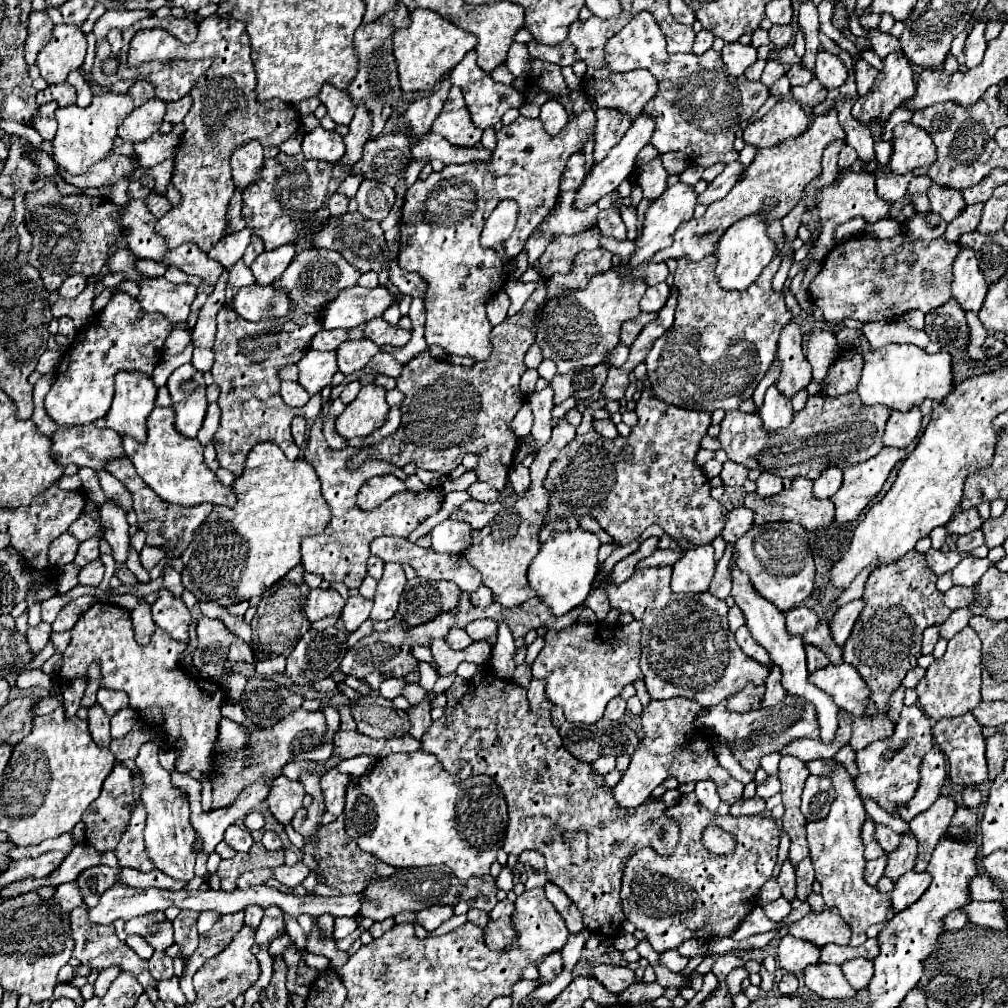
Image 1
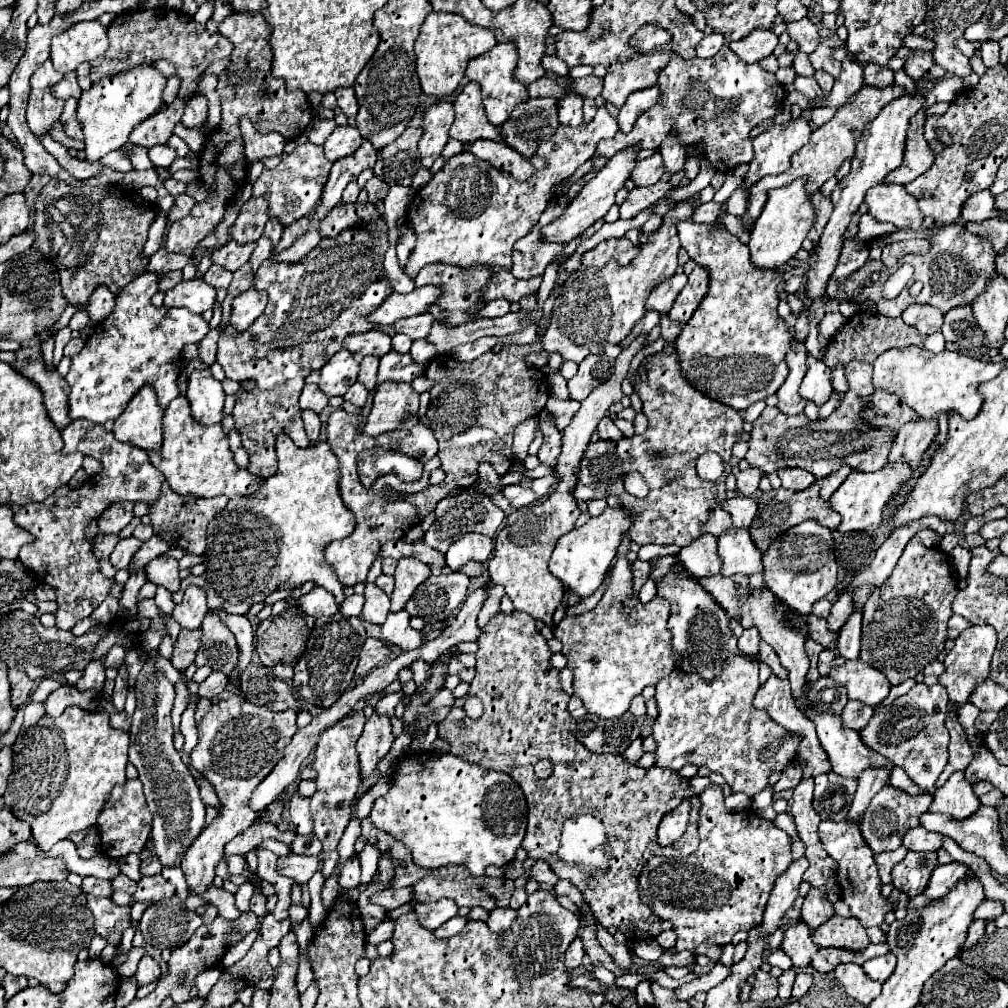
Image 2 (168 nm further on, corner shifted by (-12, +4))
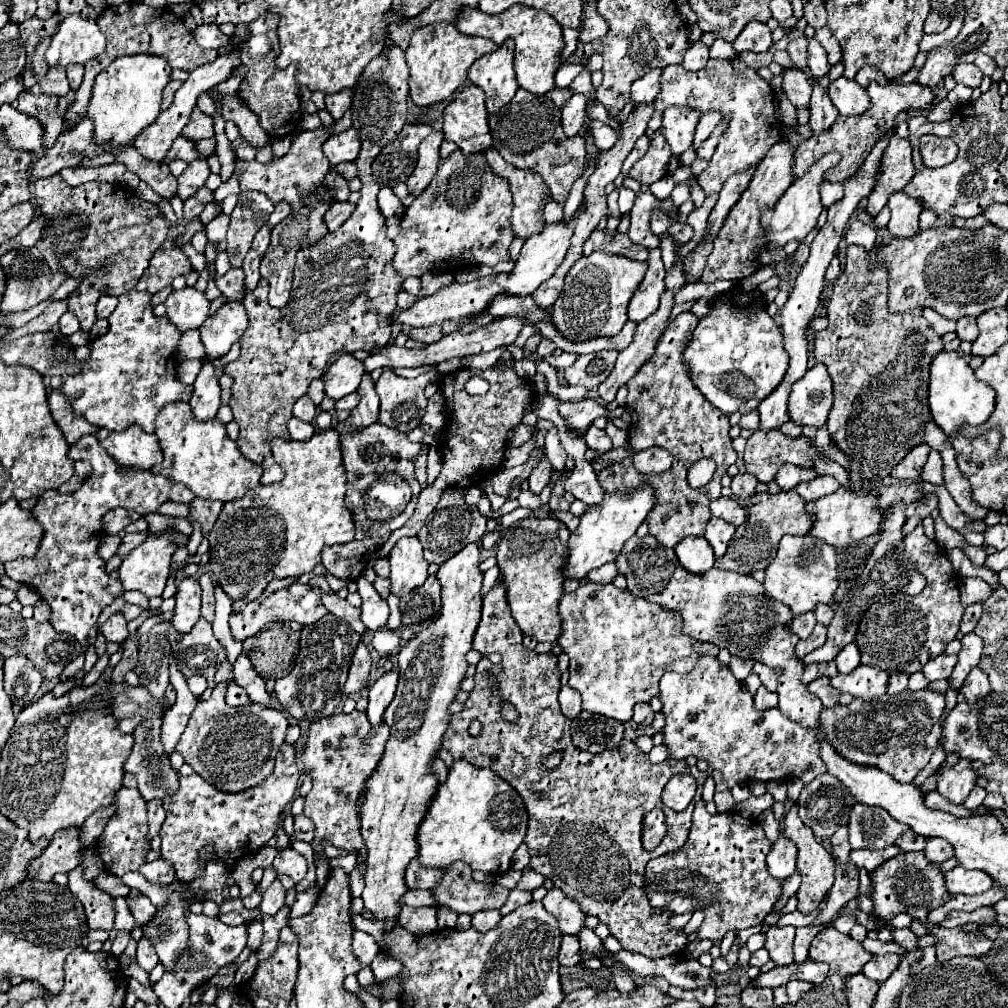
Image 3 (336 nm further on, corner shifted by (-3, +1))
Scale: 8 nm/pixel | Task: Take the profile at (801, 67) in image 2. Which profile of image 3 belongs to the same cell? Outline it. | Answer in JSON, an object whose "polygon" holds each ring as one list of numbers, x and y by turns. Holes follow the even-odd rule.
{"polygon":[[801,35,801,37,793,39,789,43,789,47,787,47,787,51,789,51,789,55,791,55,791,59,793,59,793,63,795,63,797,69,803,69,807,65,807,55,809,55,807,53,807,45,809,45,807,37]]}

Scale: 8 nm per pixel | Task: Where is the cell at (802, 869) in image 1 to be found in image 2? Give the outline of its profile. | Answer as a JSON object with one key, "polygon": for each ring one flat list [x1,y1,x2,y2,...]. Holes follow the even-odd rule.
{"polygon":[[810,888,808,896,804,900,804,906,802,906,802,920,808,922,810,930,814,930,822,922,826,922,830,916,834,916,834,910,826,898,826,892]]}

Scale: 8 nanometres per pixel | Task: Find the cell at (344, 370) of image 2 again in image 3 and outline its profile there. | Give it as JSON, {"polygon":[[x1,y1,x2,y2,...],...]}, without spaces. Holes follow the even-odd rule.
{"polygon":[[351,353,341,355,337,359,337,363,329,369,329,373,321,377,325,383,325,395,329,395,333,399,341,399,341,397,357,391,363,373,365,373,363,361,355,359]]}

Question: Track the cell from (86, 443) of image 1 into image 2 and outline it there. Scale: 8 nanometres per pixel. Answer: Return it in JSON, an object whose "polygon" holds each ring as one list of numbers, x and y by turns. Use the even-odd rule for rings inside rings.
{"polygon":[[84,418,72,420,66,428,62,428,62,438,64,454,82,452,92,456,102,462,102,472,88,478,80,488,63,486,46,502,22,506,20,512,14,514,14,522,34,536,32,544,22,546,18,558,38,576,38,580,50,584,56,590,56,626,70,630,78,620,84,620,92,614,94,608,100,606,114,582,100,574,98,560,92,554,92,544,84,540,86,524,120,500,152,502,158,498,158,490,164,478,162,472,150,464,148,454,142,448,130,446,128,442,118,442,114,432,106,432,102,424,94,424]]}

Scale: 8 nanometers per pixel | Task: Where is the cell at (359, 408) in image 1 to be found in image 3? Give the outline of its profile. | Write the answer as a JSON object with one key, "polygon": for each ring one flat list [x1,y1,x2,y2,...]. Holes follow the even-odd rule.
{"polygon":[[385,369,375,383,375,391,381,397,379,423,401,429,403,433,413,431,425,415,427,397,423,395,423,391,433,373,437,371,423,373,415,379,405,379,395,371]]}

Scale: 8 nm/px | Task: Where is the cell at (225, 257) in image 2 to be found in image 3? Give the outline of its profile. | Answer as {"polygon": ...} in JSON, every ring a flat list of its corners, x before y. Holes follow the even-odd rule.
{"polygon":[[229,269,219,277,219,291,229,299,241,303,245,299,245,275,241,269]]}

